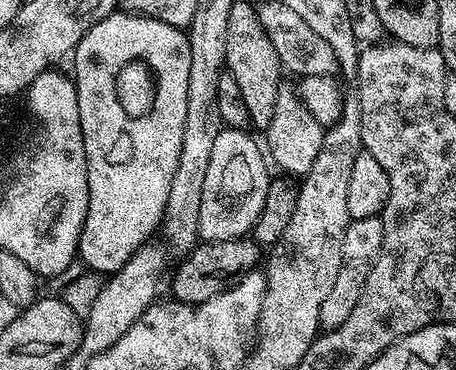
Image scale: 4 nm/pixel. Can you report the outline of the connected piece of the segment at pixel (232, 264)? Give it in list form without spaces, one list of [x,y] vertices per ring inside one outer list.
[[[251,238],[231,239],[230,241],[201,242],[187,252],[188,255],[171,272],[171,298],[178,303],[197,304],[210,301],[218,293],[228,291],[246,273],[257,270],[262,254],[261,248]]]

